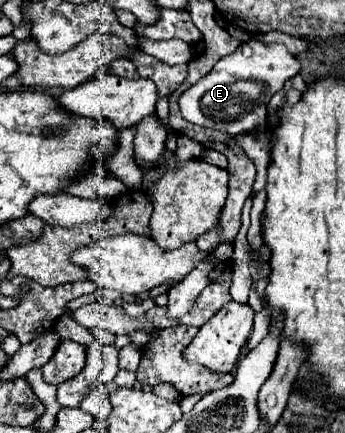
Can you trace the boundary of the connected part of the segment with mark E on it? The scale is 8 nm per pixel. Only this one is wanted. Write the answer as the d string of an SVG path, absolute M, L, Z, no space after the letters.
M251 39L241 43L235 53L215 63L215 67L203 79L189 87L179 97L179 109L187 121L203 127L223 129L231 135L265 129L269 99L283 87L287 79L295 77L299 69L301 65L297 57L291 55L285 45Z

